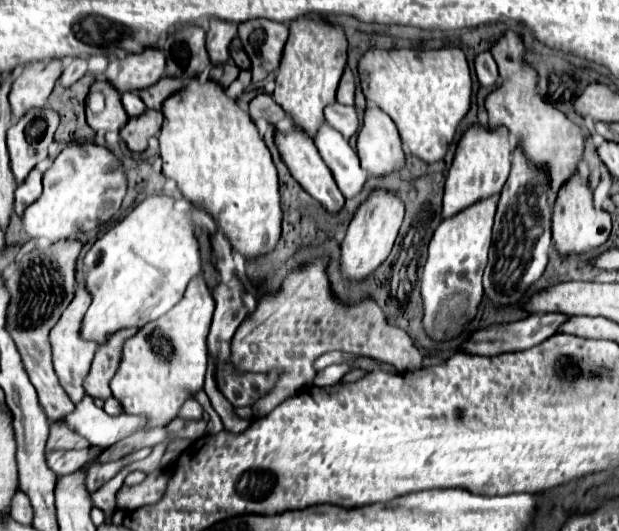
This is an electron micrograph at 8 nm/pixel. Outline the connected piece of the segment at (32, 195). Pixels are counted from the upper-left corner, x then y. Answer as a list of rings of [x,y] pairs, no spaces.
[[[34,168],[28,174],[28,178],[16,188],[16,214],[22,216],[24,210],[40,198],[40,194],[42,194],[42,172]]]

